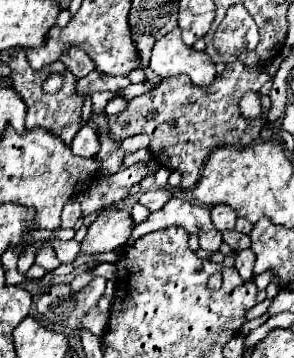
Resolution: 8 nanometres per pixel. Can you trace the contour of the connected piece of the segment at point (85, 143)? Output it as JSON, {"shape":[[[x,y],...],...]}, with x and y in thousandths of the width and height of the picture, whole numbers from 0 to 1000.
{"shape":[[[306,352],[272,358],[272,369],[259,374],[259,385],[245,397],[245,425],[259,436],[306,441],[306,436],[327,436],[333,419],[340,419],[340,391],[333,391],[327,363],[313,363]]]}

